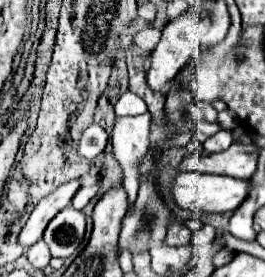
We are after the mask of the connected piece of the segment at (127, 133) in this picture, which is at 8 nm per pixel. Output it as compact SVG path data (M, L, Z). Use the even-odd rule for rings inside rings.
M150 113L136 117L118 117L112 131L112 145L118 163L124 169L124 189L128 193L128 203L136 199L140 185L140 165L150 151Z

